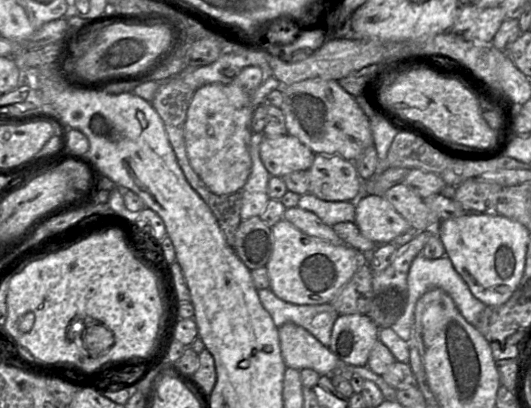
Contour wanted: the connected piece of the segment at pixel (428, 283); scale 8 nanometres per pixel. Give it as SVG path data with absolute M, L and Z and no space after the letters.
M419 254L410 266L408 277L408 300L402 316L391 326L391 328L397 333L397 335L404 341L409 342L412 336L412 329L415 322L415 308L418 300L427 291L440 288L444 290L455 302L458 310L461 312L463 317L472 325L476 326L477 319L486 305L478 300L470 291L468 285L463 278L455 270L451 260L446 254L438 259L431 260L423 257Z

